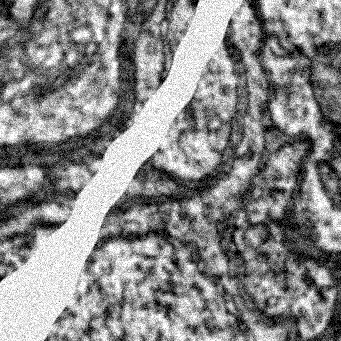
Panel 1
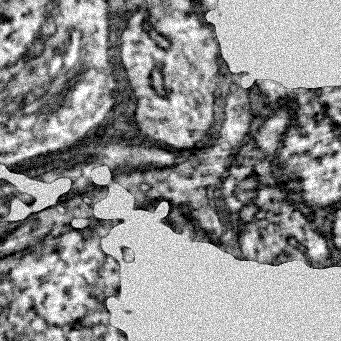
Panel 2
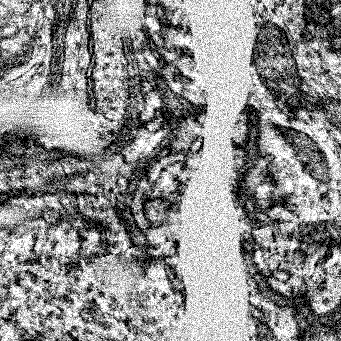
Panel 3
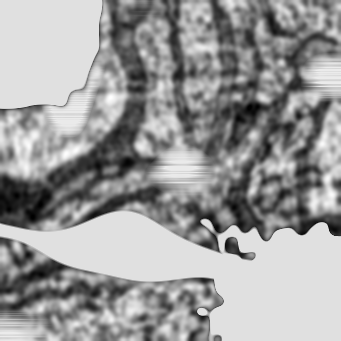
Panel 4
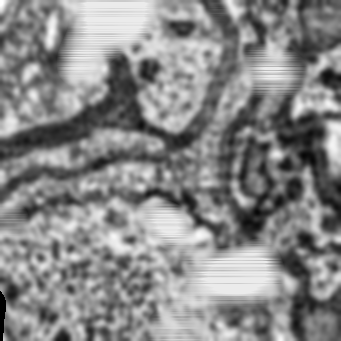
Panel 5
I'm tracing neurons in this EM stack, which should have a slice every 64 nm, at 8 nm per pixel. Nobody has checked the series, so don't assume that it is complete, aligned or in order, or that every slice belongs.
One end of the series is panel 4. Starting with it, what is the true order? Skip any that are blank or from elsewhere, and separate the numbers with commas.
4, 3, 1, 2, 5

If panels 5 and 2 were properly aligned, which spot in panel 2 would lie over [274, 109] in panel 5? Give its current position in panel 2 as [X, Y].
[273, 141]

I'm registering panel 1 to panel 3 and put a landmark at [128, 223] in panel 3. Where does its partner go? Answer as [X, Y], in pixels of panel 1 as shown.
[223, 251]

